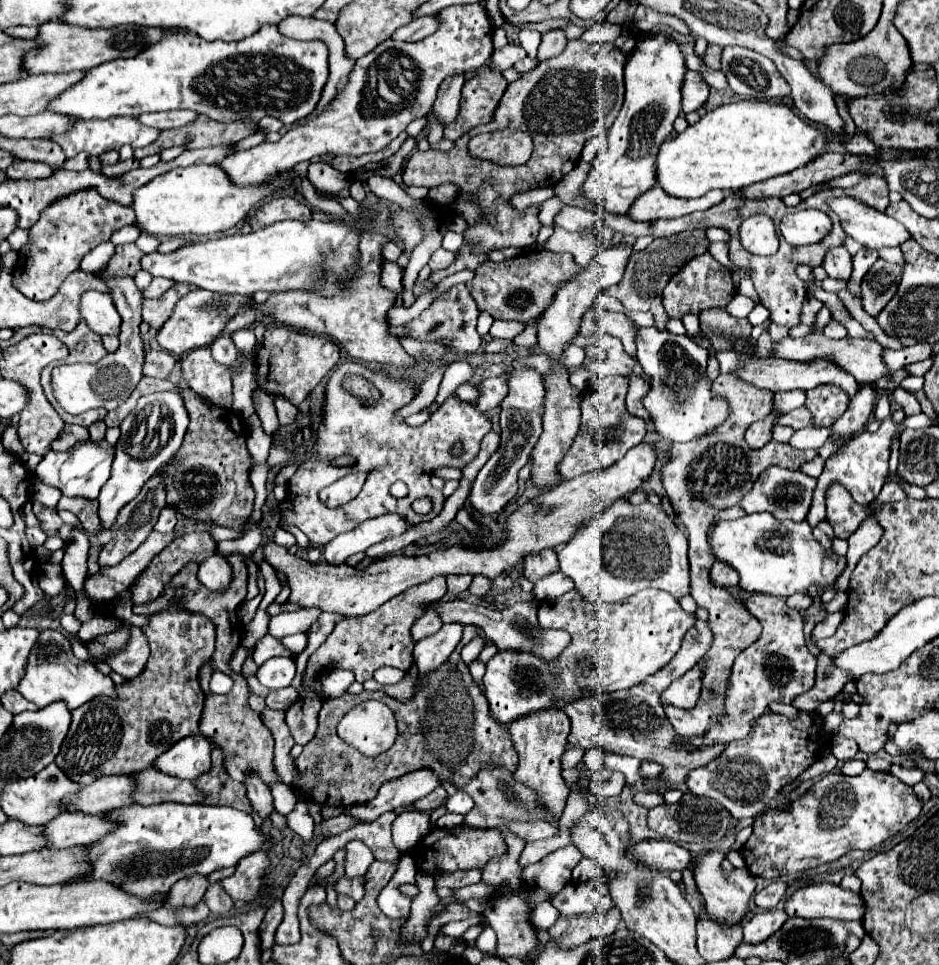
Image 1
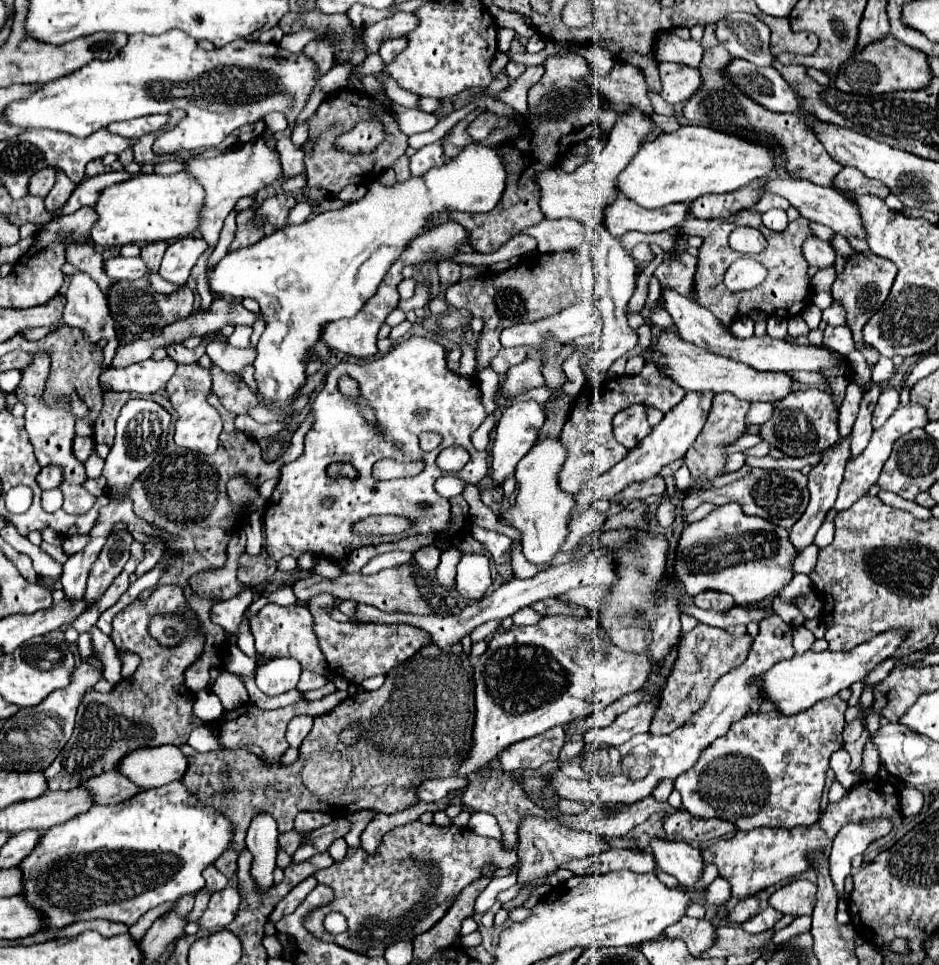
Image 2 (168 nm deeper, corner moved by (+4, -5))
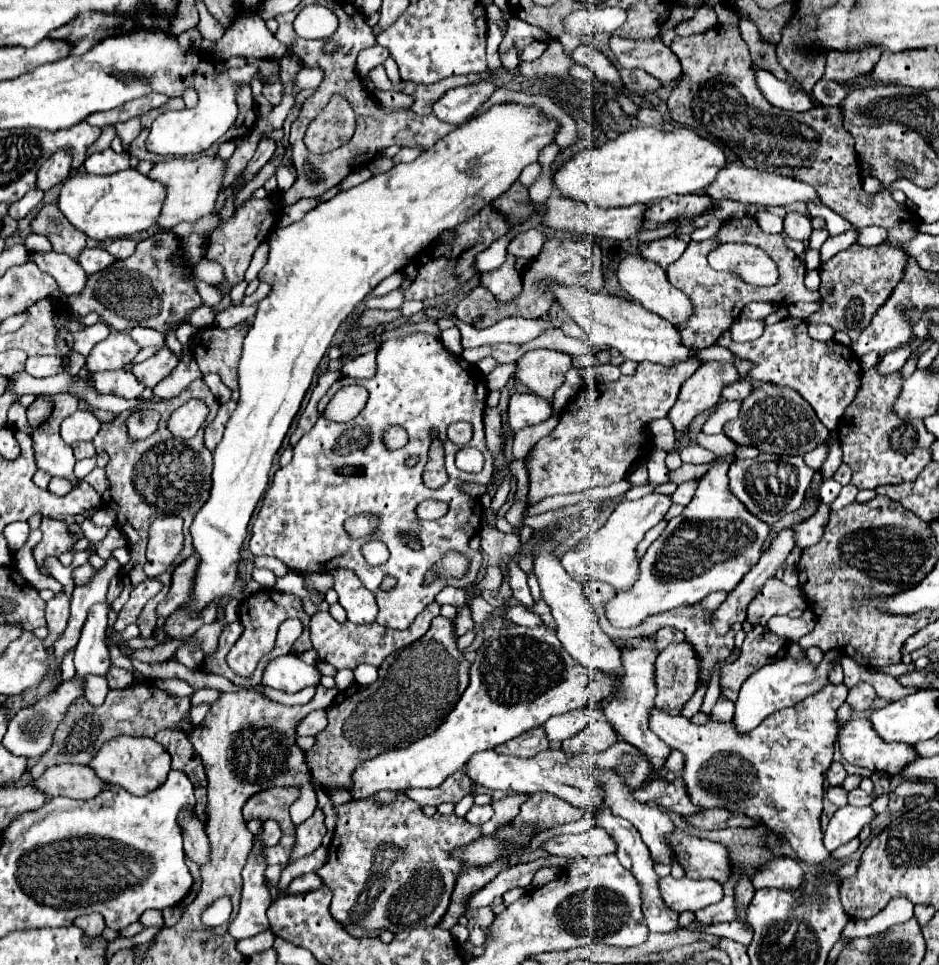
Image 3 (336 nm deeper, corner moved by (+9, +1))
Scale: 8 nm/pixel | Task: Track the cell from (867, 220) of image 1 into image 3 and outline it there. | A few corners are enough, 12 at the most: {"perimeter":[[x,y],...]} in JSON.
{"perimeter":[[726,165],[704,193],[714,201],[822,205],[794,177]]}

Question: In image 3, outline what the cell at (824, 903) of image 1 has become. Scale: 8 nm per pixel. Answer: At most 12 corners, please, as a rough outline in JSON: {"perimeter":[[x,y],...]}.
{"perimeter":[[788,857],[760,867],[754,889],[796,889],[804,883],[800,863]]}

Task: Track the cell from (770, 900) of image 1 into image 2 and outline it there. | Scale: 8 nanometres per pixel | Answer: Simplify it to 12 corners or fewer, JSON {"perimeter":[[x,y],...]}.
{"perimeter":[[755,897],[741,899],[725,913],[733,925],[745,923],[759,911]]}

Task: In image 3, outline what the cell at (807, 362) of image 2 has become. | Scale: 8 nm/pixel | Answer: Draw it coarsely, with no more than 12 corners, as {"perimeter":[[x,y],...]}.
{"perimeter":[[634,253],[618,267],[620,287],[672,325],[692,303],[666,271]]}

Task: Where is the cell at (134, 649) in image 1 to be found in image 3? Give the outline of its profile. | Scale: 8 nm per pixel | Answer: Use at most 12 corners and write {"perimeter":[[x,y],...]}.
{"perimeter":[[110,669],[108,685],[126,687],[134,681],[128,669]]}

